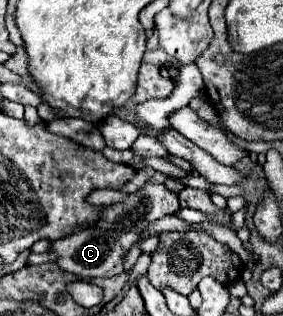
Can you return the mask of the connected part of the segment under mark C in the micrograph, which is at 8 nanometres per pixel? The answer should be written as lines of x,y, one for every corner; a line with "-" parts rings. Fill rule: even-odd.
148,183
146,189
136,191
130,199
110,205
106,209
106,213
102,213
96,227
90,227
82,233
64,237
62,241
54,241
48,251
56,255
56,263
62,267
62,271
68,271
72,275
78,275
84,279
114,277
114,275
122,273
122,259
128,253
128,249
132,247
132,243
138,239
138,235
144,231
144,227
154,219
160,219
168,213
176,213
178,209
180,209
180,205
178,205
176,193
166,191
166,187
162,183
-
120,243
126,243
126,249

